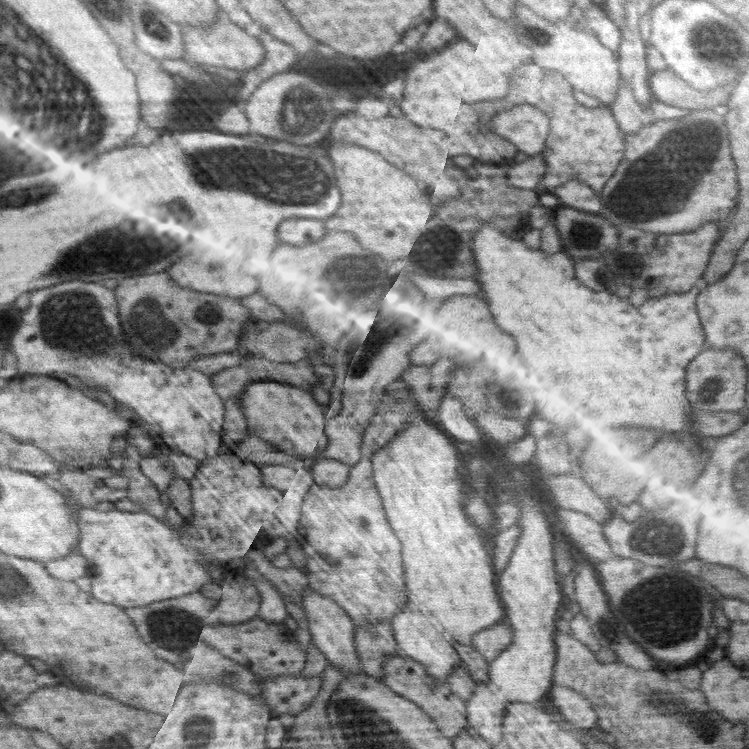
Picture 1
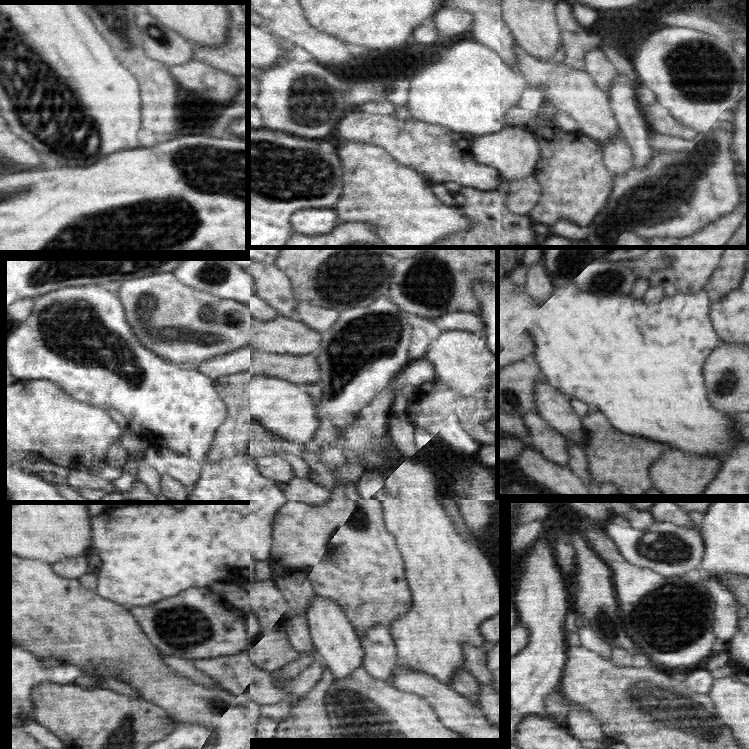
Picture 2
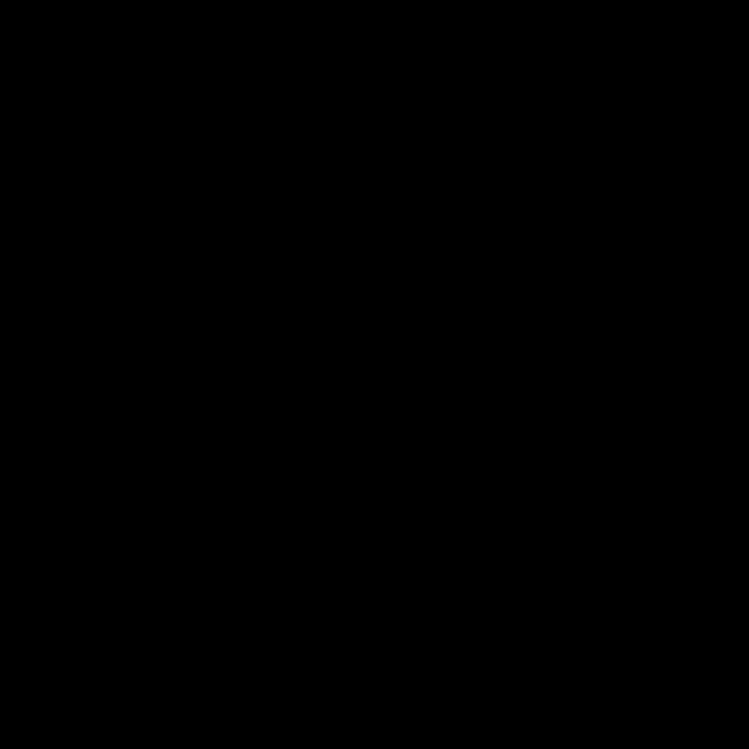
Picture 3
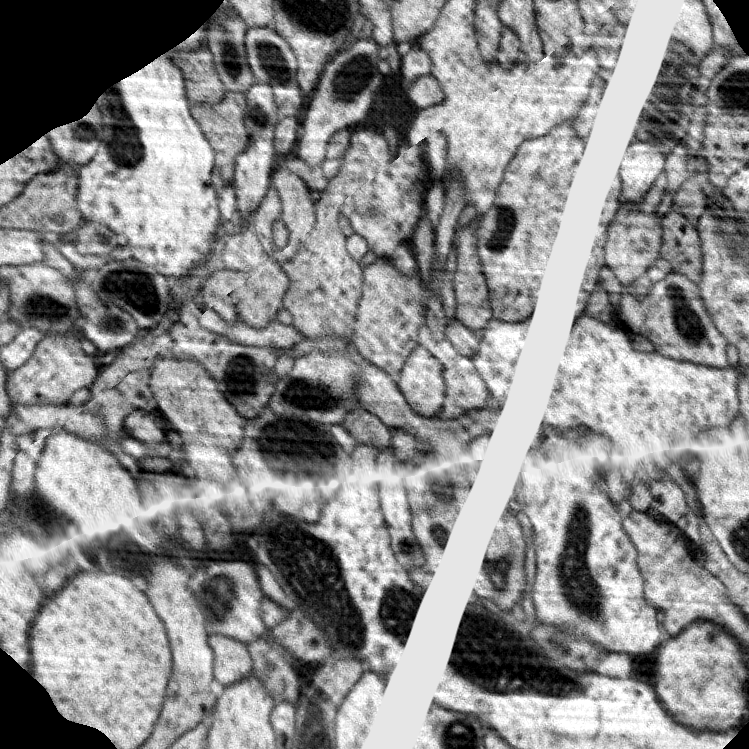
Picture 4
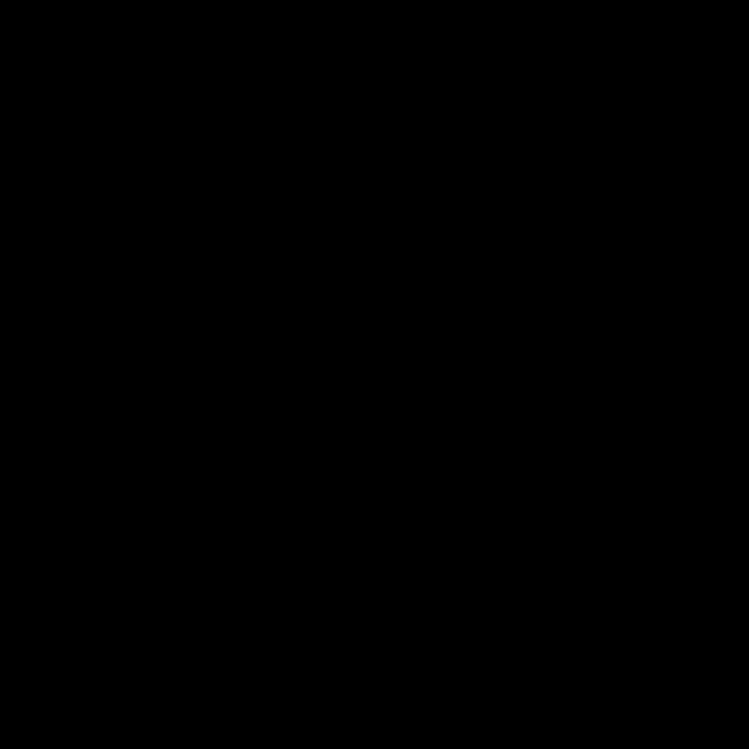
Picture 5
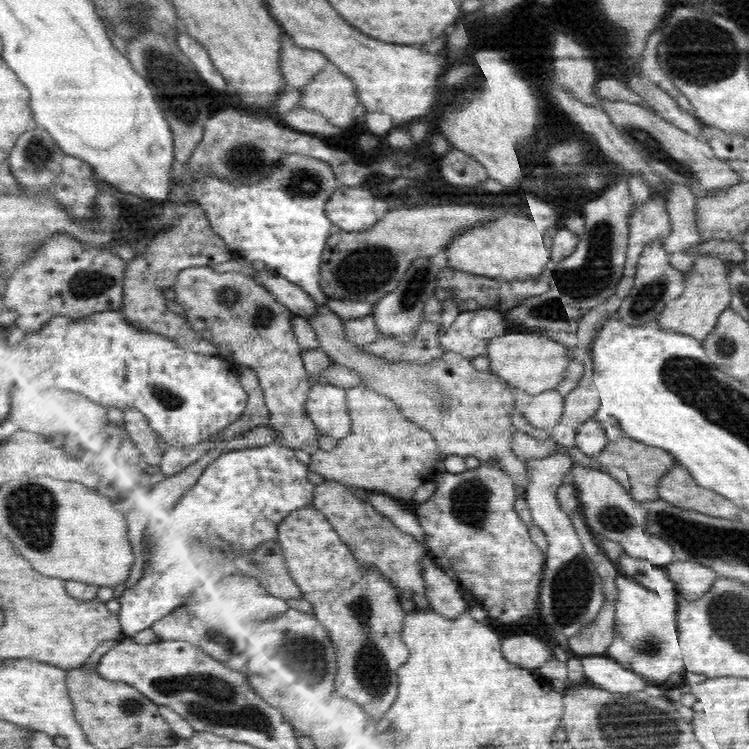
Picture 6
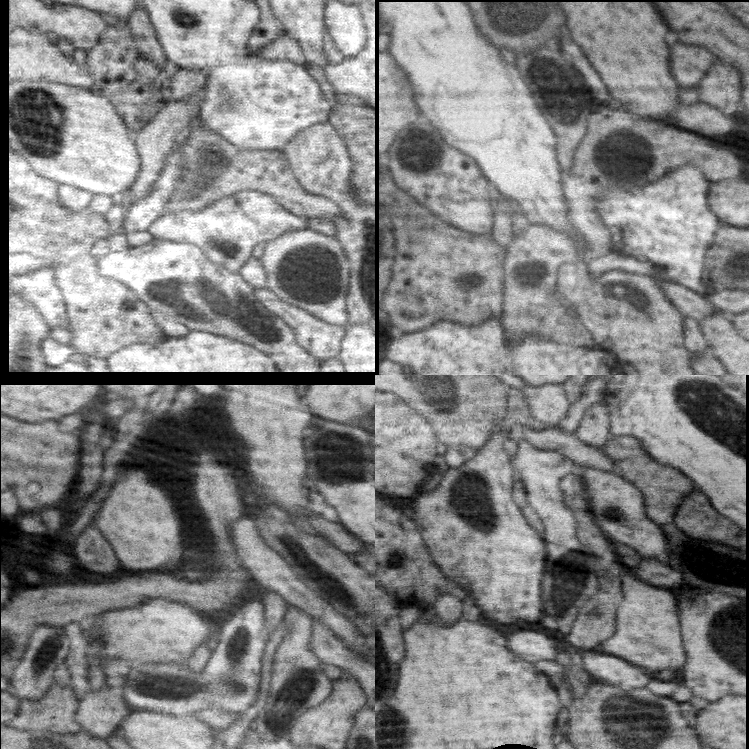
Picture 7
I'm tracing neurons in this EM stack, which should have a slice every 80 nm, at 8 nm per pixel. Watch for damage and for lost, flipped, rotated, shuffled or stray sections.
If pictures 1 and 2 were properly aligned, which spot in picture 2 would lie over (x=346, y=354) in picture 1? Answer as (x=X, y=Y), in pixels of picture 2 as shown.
(x=331, y=346)

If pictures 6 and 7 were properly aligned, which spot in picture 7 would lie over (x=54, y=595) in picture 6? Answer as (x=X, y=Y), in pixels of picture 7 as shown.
(x=51, y=198)

